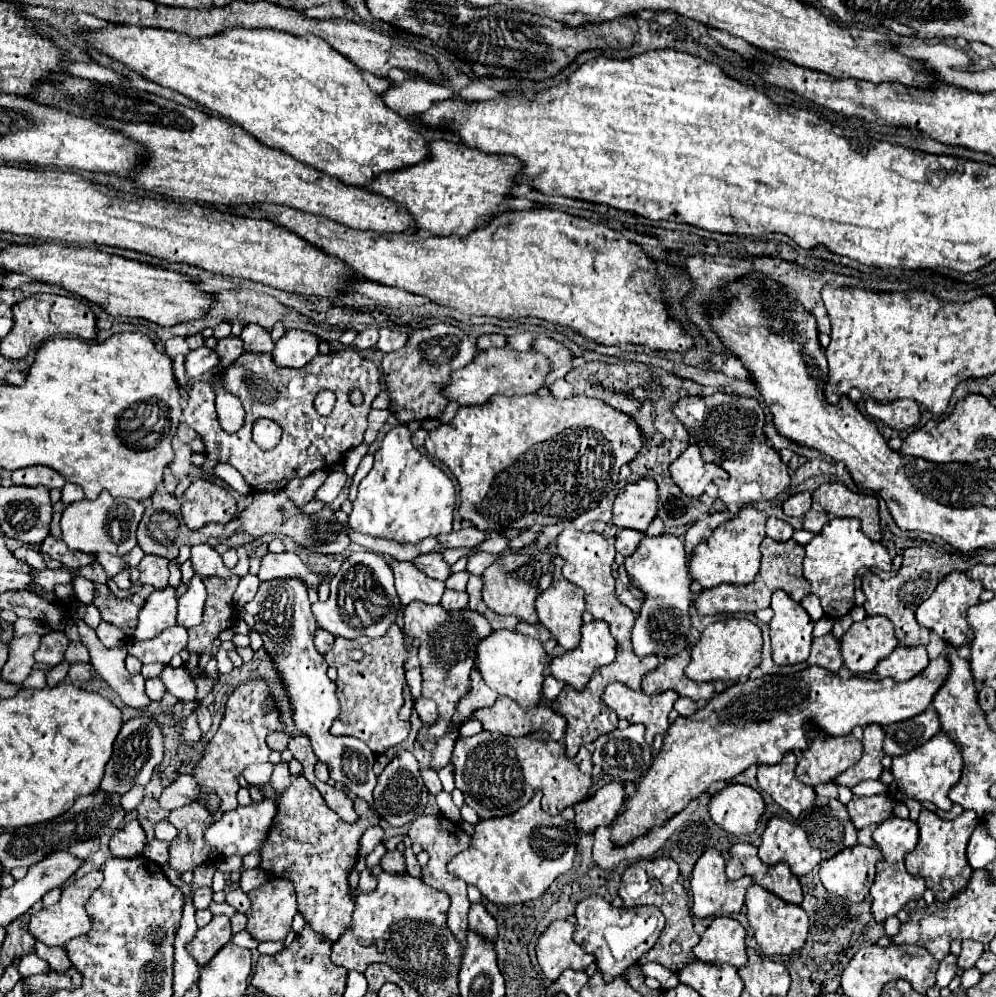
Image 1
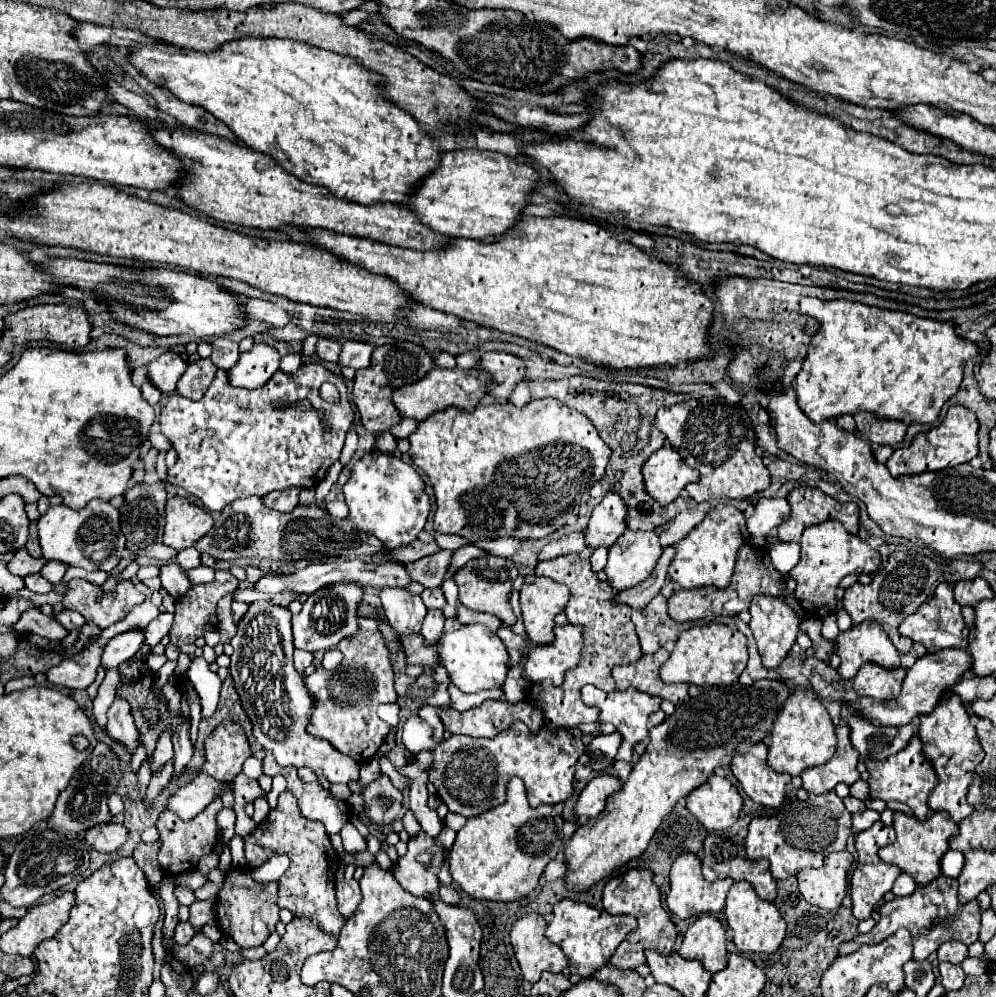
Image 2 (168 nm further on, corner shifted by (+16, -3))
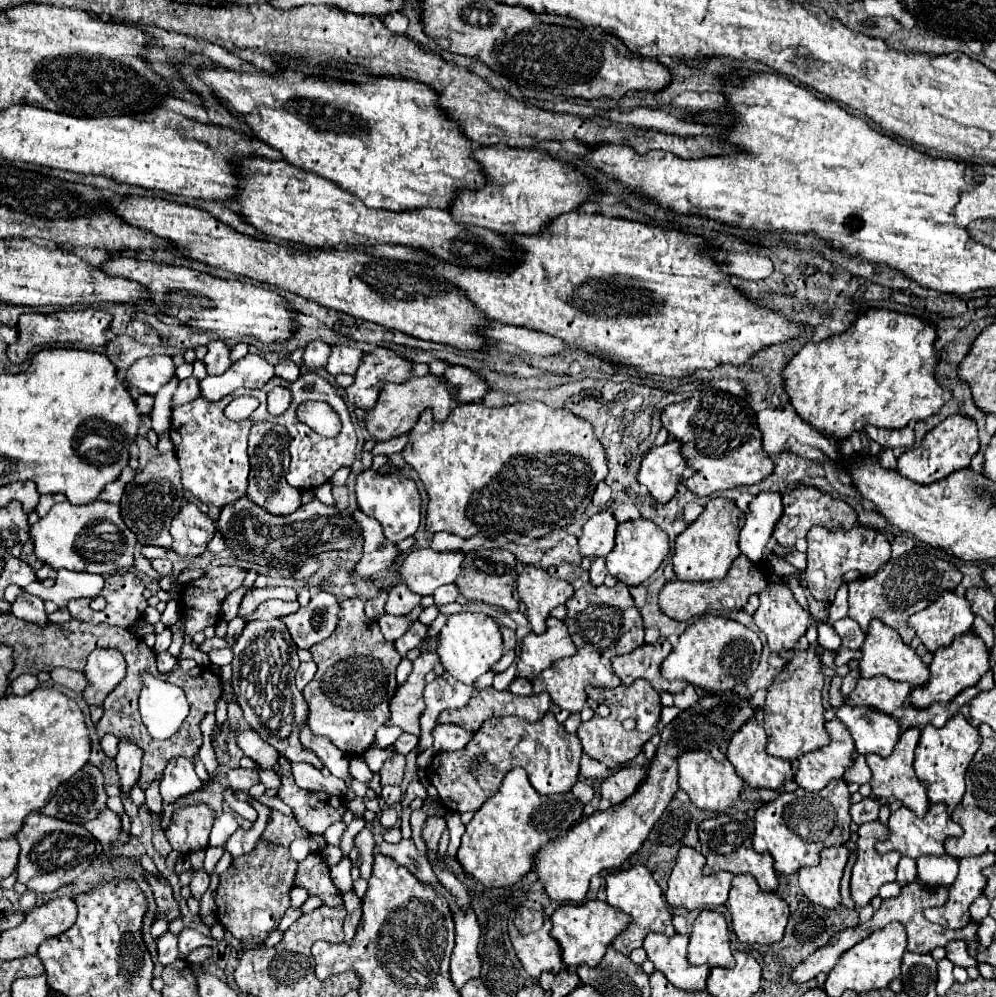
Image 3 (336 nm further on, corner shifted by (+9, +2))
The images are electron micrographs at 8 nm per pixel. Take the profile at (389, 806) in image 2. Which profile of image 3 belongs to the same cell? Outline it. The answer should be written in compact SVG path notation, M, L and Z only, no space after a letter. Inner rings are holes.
M383 786L383 792L381 792L381 798L385 800L385 804L397 804L397 802L401 802L401 798L403 798L403 792L401 792L401 788L399 786Z

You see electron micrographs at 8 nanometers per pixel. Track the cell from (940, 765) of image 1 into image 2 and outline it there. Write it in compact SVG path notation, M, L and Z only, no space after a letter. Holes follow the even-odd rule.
M912 737L910 743L906 745L906 749L902 749L896 755L890 755L884 761L874 761L874 759L866 759L866 767L870 771L870 797L872 799L882 799L882 801L900 801L906 803L914 809L916 819L924 821L930 815L930 807L928 807L928 795L930 791L936 787L938 779L936 779L936 771L930 763L930 759L924 757L922 751L922 741L920 737Z

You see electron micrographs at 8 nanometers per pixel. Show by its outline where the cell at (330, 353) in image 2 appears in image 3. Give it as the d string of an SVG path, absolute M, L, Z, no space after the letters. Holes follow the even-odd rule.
M315 340L311 344L307 344L305 348L305 354L303 354L303 366L307 370L315 370L315 368L323 368L327 358L329 358L329 344L321 342L321 340Z

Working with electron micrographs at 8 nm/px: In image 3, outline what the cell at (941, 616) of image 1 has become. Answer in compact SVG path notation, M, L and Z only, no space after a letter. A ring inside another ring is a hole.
M943 592L931 606L913 614L909 626L917 632L929 652L949 646L955 636L961 636L973 626L973 612L965 598L955 592Z

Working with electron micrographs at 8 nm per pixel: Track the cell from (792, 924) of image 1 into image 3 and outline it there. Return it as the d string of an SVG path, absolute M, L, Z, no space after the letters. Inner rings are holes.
M739 874L731 882L729 900L727 900L729 912L731 912L731 928L737 934L739 942L743 944L773 944L783 938L783 930L789 918L789 906L783 898L779 898L775 892L763 892L759 890L759 884L751 874Z

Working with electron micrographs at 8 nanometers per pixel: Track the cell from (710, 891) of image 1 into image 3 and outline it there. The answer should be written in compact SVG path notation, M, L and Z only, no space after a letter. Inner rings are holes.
M686 846L679 850L675 866L669 874L669 882L667 882L669 888L665 892L669 906L679 906L685 910L703 910L703 908L715 908L715 906L721 906L727 902L727 894L729 894L733 874L731 872L719 872L719 874L705 876L701 872L703 866L705 866L705 858L701 852Z

